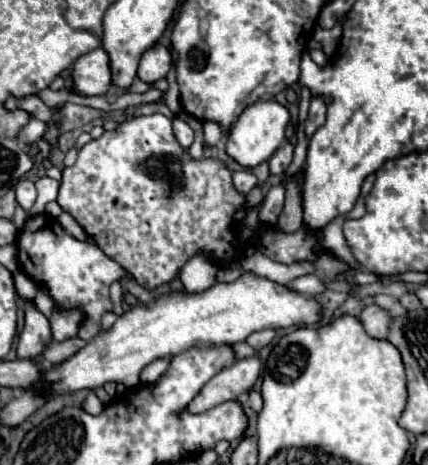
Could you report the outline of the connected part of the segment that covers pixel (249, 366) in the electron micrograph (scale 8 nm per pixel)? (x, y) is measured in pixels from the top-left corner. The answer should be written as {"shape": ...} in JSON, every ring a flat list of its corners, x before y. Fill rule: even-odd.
{"shape":[[258,356,238,360,238,364,224,368,194,398,194,404,190,404,190,412,204,412,226,400,236,400,242,392,252,390,252,386,260,376,260,368,262,362]]}

